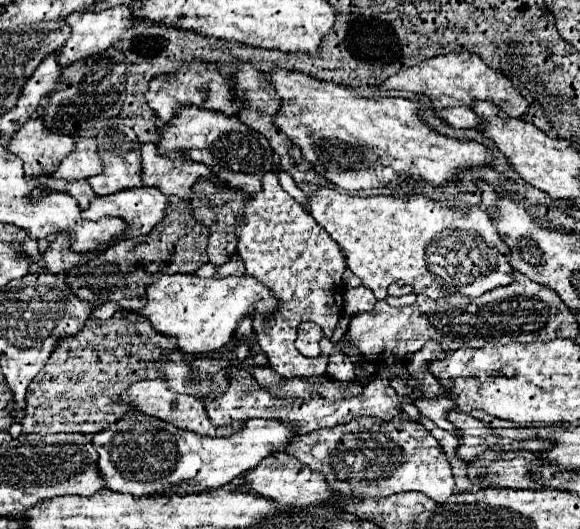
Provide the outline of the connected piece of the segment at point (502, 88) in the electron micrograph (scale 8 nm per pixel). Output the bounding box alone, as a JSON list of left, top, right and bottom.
[382,51,530,127]

